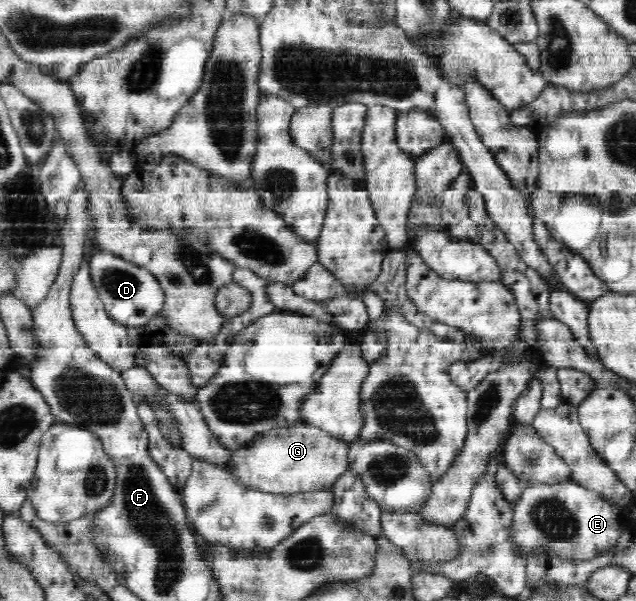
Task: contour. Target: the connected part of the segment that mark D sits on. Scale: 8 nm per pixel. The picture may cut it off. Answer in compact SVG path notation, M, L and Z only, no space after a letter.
M113 252L96 253L87 258L87 262L88 270L91 271L91 282L96 286L99 298L103 301L109 315L119 324L127 325L129 329L134 325L135 328L141 328L141 332L144 333L142 326L162 312L162 306L165 304L165 291L161 288L155 275L142 265L137 265Z

